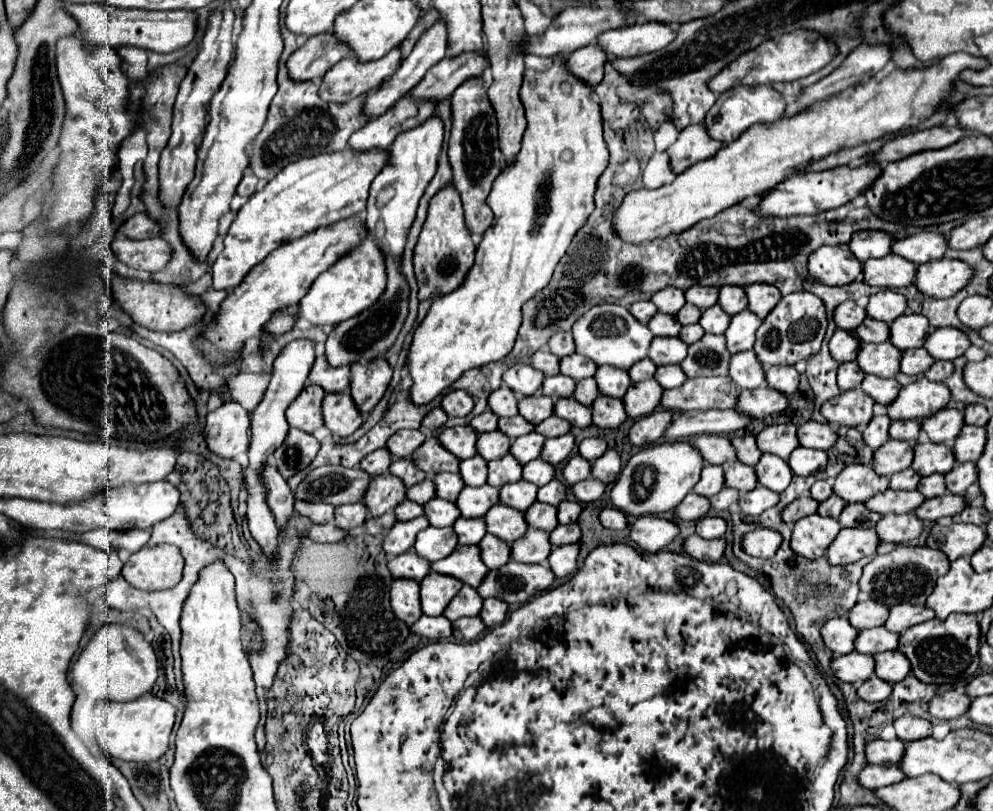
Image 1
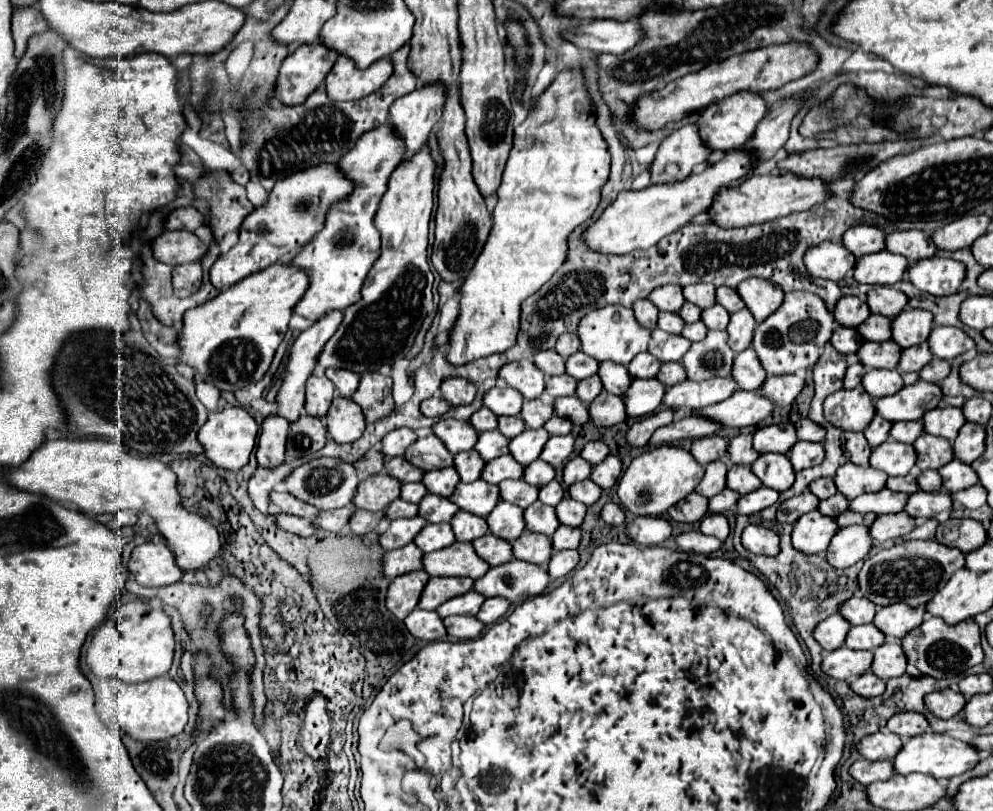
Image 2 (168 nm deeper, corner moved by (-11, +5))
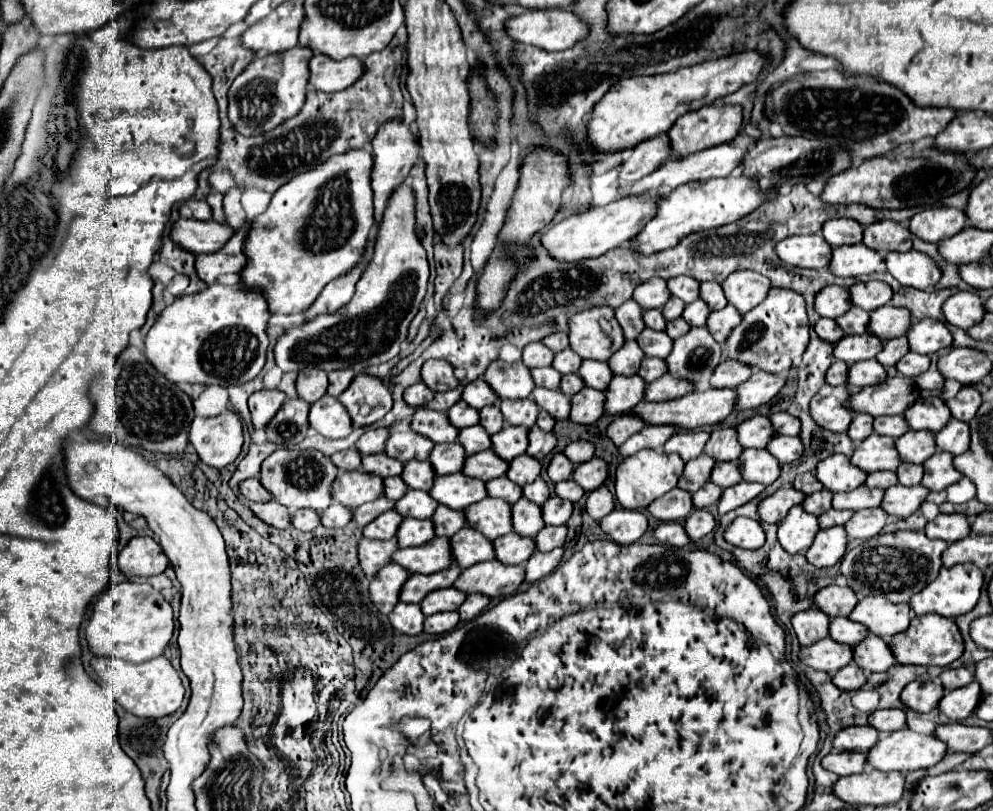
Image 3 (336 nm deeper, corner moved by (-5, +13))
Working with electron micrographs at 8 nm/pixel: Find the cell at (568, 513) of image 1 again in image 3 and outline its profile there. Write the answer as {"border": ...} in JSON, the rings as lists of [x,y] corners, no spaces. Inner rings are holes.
{"border":[[[554,495],[542,505],[542,519],[546,525],[564,525],[570,519],[572,509],[572,503],[566,503],[566,499],[558,499]]]}

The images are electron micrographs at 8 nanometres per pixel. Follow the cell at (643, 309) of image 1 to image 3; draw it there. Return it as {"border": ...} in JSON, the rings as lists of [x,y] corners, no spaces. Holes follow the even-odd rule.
{"border":[[[632,299],[626,301],[622,307],[614,309],[614,317],[620,323],[626,339],[636,339],[642,333],[642,329],[646,327],[644,319],[642,319],[642,311],[644,309],[636,307],[636,303]]]}

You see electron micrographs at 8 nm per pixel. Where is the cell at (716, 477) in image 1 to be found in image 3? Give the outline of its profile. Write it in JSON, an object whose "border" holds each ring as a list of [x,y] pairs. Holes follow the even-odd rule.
{"border":[[[700,455],[696,459],[686,461],[684,473],[678,479],[678,487],[690,493],[698,491],[708,481],[712,467],[714,467],[714,459],[710,459],[710,455]]]}

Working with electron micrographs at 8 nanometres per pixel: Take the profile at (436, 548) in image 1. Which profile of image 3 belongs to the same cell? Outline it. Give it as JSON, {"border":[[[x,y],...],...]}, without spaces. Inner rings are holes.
{"border":[[[406,517],[406,519],[400,523],[398,533],[396,533],[396,539],[398,539],[398,547],[400,547],[400,549],[424,545],[424,543],[428,543],[432,537],[434,537],[434,525],[432,525],[430,519],[420,521],[420,519],[410,519],[410,517]]]}

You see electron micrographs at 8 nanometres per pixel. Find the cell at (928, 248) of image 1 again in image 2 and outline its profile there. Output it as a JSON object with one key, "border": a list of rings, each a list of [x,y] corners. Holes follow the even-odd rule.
{"border":[[[894,231],[888,235],[886,249],[906,257],[908,261],[934,257],[938,251],[932,241],[932,235],[926,231]]]}

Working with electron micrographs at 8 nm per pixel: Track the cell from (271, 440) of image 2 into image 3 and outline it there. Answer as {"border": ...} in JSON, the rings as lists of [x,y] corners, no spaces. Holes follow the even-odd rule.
{"border":[[[260,389],[250,395],[248,407],[250,407],[252,423],[254,423],[256,431],[262,431],[262,427],[266,427],[266,421],[270,421],[270,417],[276,415],[276,411],[278,411],[278,407],[282,407],[284,399],[286,399],[286,393],[278,391],[278,389],[272,389],[272,391]]]}

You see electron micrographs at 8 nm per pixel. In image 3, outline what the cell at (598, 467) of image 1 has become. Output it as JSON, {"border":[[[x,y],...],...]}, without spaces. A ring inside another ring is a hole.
{"border":[[[590,459],[582,465],[574,467],[572,479],[584,489],[584,491],[594,491],[596,487],[600,487],[606,479],[606,463],[602,459]]]}

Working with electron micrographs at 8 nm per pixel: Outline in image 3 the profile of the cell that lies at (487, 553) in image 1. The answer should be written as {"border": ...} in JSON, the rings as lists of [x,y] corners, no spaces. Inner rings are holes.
{"border":[[[464,527],[458,531],[458,535],[450,537],[450,551],[452,551],[452,563],[460,569],[494,559],[492,541],[488,541],[482,533],[470,527]]]}

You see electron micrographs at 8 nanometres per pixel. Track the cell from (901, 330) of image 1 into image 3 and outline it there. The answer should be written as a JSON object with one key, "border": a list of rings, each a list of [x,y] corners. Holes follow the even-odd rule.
{"border":[[[884,305],[876,311],[870,313],[870,323],[868,323],[868,333],[876,335],[878,339],[894,339],[906,335],[910,329],[910,311],[904,307],[894,307],[894,305]]]}

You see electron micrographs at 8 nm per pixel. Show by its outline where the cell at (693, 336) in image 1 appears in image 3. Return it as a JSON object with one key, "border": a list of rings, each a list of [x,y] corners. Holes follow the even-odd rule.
{"border":[[[680,317],[680,319],[674,319],[666,325],[666,333],[672,337],[672,339],[678,339],[682,335],[686,335],[686,331],[690,331],[690,325]]]}

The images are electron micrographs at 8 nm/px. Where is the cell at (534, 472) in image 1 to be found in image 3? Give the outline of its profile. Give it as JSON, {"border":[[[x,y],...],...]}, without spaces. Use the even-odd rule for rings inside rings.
{"border":[[[518,455],[508,463],[506,477],[522,487],[526,483],[532,483],[540,475],[540,469],[540,463],[536,459],[530,459],[530,455]]]}

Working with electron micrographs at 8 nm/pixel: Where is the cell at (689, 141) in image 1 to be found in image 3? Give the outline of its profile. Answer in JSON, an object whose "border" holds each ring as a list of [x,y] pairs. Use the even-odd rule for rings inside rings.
{"border":[[[658,135],[658,139],[638,143],[638,147],[634,147],[632,153],[622,161],[618,179],[638,181],[650,171],[658,169],[660,163],[668,157],[670,157],[670,147],[666,147],[666,135]]]}

